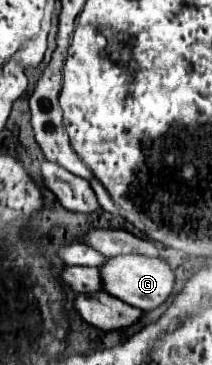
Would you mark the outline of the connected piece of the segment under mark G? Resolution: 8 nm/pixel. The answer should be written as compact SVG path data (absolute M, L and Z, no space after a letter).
M117 254L117 256L109 256L105 258L99 266L99 276L101 276L101 286L105 288L105 292L109 292L111 296L127 302L133 308L139 310L153 310L159 304L163 304L167 300L167 296L171 294L173 288L173 272L171 268L165 264L163 258L159 256L145 256L145 254Z

